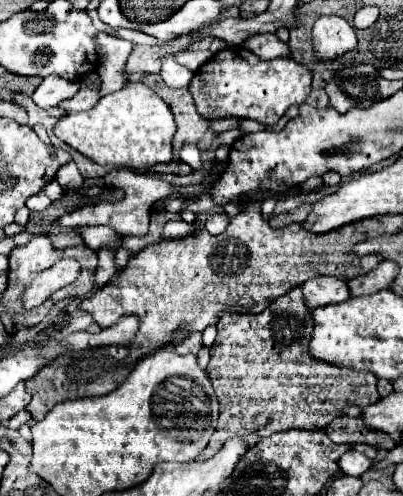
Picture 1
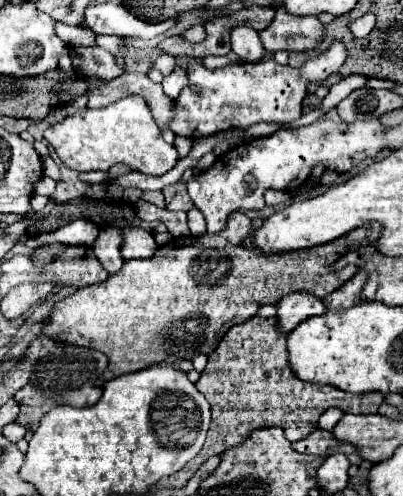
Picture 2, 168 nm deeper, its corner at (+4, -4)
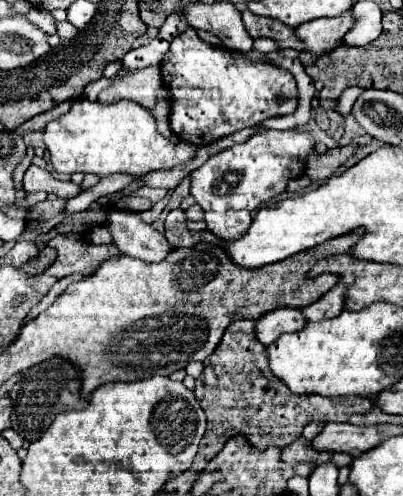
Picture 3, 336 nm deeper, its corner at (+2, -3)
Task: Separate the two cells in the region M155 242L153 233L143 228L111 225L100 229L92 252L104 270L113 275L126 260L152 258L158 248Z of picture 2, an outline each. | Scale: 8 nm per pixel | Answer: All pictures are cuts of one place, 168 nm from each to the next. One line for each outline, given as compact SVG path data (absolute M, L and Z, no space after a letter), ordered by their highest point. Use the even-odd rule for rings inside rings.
M125 225L122 229L120 254L124 261L131 259L152 258L158 245L152 232L143 228Z
M116 225L100 229L92 252L108 274L113 275L123 267L124 260L120 254L122 246L122 229Z

